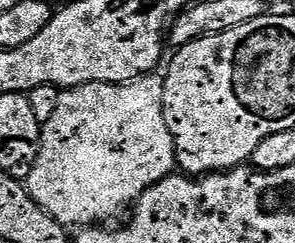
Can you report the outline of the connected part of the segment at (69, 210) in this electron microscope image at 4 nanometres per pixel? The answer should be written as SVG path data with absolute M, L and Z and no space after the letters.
M146 75L144 77L137 78L136 81L130 81L123 85L108 85L107 83L94 83L94 85L81 85L77 89L72 90L71 97L73 97L73 101L69 101L69 99L63 99L59 103L58 109L55 111L55 115L51 115L51 119L47 119L41 126L41 146L39 147L39 155L35 159L35 167L31 171L31 175L27 179L27 188L29 194L31 195L31 199L35 199L35 203L39 203L39 207L43 207L43 211L47 211L50 215L58 221L63 226L66 227L74 227L73 225L77 225L76 227L93 227L98 223L105 223L108 217L113 217L116 215L120 209L128 210L130 206L138 201L139 198L143 195L143 191L147 191L150 189L155 183L159 183L163 178L170 176L174 172L175 166L177 165L177 148L173 146L173 136L171 135L171 131L169 130L169 124L167 123L167 119L165 118L165 112L163 111L163 91L165 90L165 82L162 80L160 76L157 75Z

